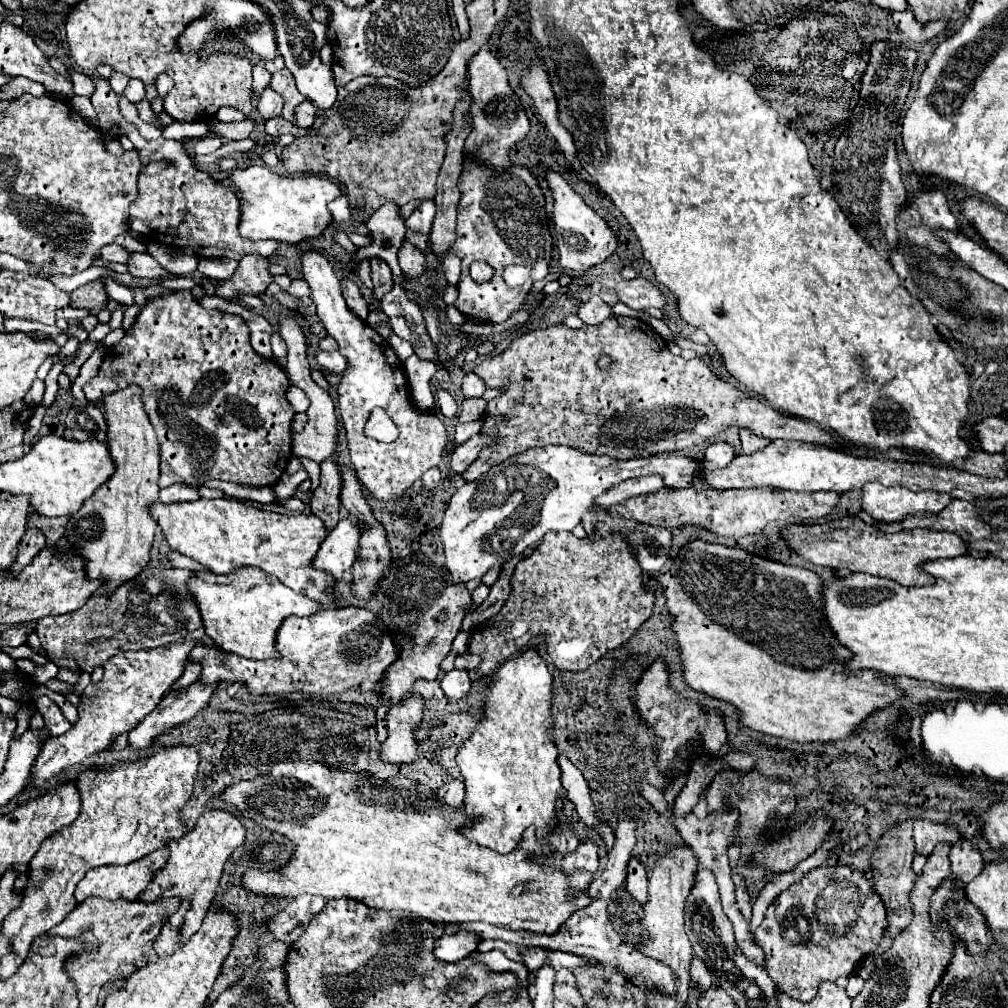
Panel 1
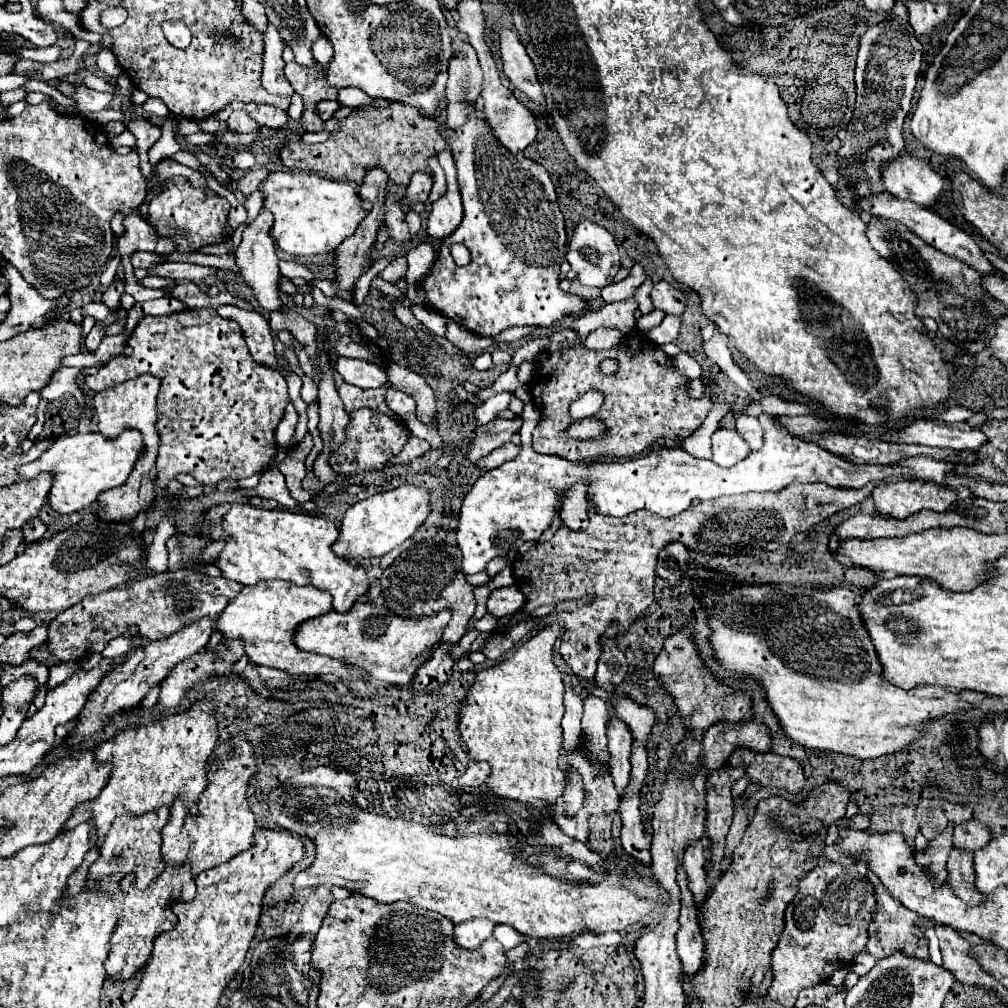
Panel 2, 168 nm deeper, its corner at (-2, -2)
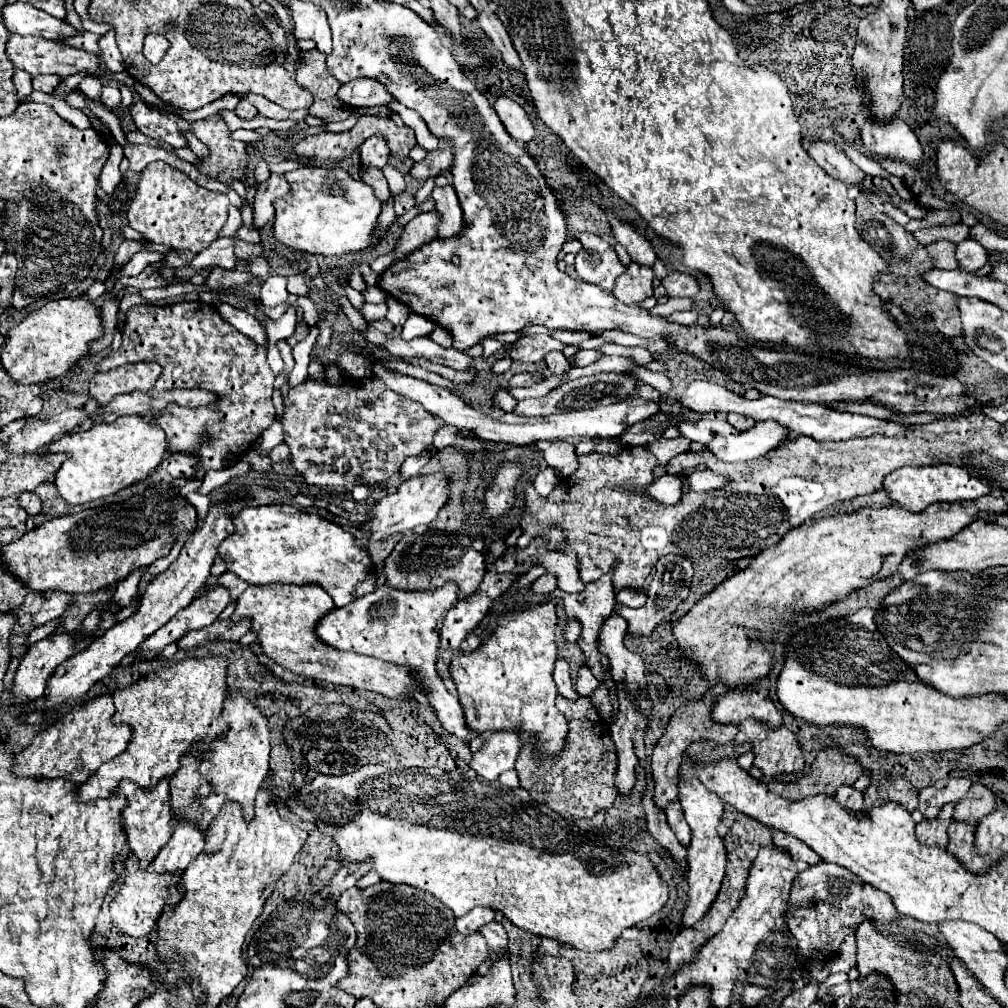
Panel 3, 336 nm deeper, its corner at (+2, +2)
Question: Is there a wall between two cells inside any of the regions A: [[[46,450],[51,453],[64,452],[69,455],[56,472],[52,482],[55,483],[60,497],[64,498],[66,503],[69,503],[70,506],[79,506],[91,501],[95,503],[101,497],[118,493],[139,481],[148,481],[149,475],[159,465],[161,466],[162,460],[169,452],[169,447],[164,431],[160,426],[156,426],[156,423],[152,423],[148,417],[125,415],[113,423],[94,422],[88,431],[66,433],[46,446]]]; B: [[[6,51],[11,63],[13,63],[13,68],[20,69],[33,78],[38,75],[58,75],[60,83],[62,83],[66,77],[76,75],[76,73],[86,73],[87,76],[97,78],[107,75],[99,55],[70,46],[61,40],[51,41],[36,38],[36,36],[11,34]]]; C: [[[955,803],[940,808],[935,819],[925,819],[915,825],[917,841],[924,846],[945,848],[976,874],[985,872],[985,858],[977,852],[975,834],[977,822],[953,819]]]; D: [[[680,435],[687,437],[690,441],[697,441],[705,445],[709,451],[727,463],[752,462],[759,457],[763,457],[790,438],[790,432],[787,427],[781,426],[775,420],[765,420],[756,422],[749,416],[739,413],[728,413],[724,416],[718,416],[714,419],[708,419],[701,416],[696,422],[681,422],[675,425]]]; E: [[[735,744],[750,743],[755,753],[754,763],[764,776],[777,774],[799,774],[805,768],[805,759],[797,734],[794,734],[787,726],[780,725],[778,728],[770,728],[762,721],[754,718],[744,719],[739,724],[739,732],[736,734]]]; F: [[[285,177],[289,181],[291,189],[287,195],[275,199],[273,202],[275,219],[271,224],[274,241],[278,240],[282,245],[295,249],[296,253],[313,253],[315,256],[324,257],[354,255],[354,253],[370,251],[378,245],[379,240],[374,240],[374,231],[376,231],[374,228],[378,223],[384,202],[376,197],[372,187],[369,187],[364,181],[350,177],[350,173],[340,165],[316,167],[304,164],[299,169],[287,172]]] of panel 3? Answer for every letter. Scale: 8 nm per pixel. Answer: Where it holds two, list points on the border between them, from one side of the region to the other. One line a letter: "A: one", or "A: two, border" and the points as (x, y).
A: one
B: one
C: two, border (952, 817), (946, 830), (948, 842), (945, 848)
D: two, border (723, 417), (740, 430), (750, 428), (757, 422)
E: one
F: one

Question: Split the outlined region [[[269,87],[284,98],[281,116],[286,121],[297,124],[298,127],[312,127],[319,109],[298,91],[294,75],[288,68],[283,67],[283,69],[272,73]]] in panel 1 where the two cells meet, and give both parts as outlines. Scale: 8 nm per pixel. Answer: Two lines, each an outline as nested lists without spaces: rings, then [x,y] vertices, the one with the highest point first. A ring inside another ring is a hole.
[[[283,67],[283,69],[272,73],[269,87],[274,89],[276,93],[284,98],[284,106],[281,116],[284,117],[286,121],[297,124],[295,110],[298,105],[303,103],[303,101],[307,101],[307,98],[298,91],[294,75],[290,73],[288,68]]]
[[[303,101],[301,105],[298,105],[295,110],[295,118],[298,127],[310,128],[314,123],[314,118],[316,118],[318,113],[316,105],[313,105],[312,101]]]

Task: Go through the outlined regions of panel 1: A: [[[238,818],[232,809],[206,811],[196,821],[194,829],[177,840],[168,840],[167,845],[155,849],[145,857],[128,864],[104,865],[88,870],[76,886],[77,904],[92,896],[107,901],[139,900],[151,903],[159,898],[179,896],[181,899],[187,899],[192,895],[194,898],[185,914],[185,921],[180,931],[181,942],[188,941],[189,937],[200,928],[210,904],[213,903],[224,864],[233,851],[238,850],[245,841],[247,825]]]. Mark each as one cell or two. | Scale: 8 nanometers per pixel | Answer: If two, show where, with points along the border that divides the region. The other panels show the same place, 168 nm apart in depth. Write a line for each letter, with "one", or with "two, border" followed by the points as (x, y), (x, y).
A: two, border (167, 845), (168, 855), (165, 863), (153, 875), (151, 881), (137, 897), (138, 899)

